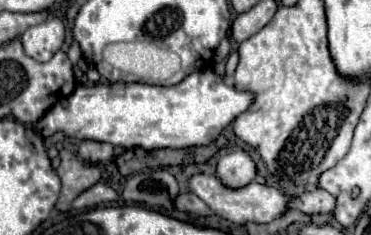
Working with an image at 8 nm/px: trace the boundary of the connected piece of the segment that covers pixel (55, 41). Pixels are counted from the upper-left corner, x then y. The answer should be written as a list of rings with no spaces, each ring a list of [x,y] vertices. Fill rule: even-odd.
[[[48,17],[46,21],[28,27],[22,37],[24,53],[32,59],[48,61],[64,43],[64,23],[58,17]]]

